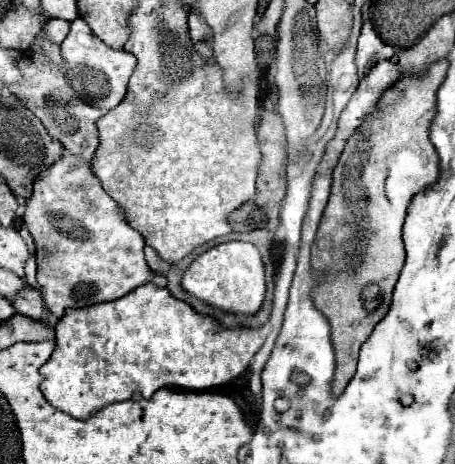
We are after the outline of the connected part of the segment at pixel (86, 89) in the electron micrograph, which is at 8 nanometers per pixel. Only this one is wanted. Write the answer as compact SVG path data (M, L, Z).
M77 18L71 22L71 32L63 40L61 54L67 60L69 84L73 86L73 90L83 102L107 112L125 98L127 80L135 68L135 56L127 54L125 50L109 48L95 34L91 34L91 28L85 24L83 18Z

